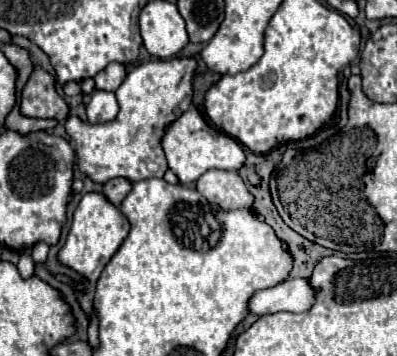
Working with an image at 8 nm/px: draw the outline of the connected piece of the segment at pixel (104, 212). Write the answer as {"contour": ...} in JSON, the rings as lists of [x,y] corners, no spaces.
{"contour":[[[87,193],[81,197],[81,201],[73,213],[69,235],[67,235],[65,245],[57,253],[57,261],[61,265],[77,271],[87,281],[97,281],[103,267],[115,255],[115,251],[119,249],[119,245],[123,243],[127,233],[129,233],[129,223],[125,219],[125,215],[115,205],[111,205],[103,197],[103,193]]]}

